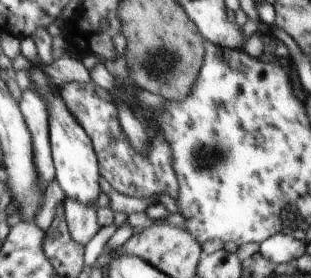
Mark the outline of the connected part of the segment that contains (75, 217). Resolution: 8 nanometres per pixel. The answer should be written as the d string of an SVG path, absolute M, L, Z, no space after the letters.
M67 198L63 209L73 241L87 245L101 229L97 221L97 207L77 201L75 198Z

